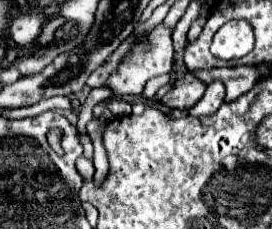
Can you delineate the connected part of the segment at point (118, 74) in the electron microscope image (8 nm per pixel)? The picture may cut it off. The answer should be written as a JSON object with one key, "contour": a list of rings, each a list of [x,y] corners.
{"contour":[[[157,25],[153,33],[141,37],[133,53],[113,71],[107,85],[113,93],[143,93],[145,83],[173,69],[171,29]]]}

